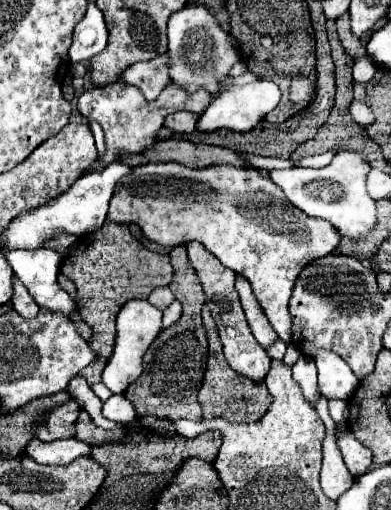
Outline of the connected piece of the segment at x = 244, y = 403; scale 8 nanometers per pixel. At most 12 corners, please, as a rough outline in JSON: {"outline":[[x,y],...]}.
{"outline":[[206,305],[210,343],[198,391],[204,419],[256,423],[272,403],[264,383],[230,369]]}

